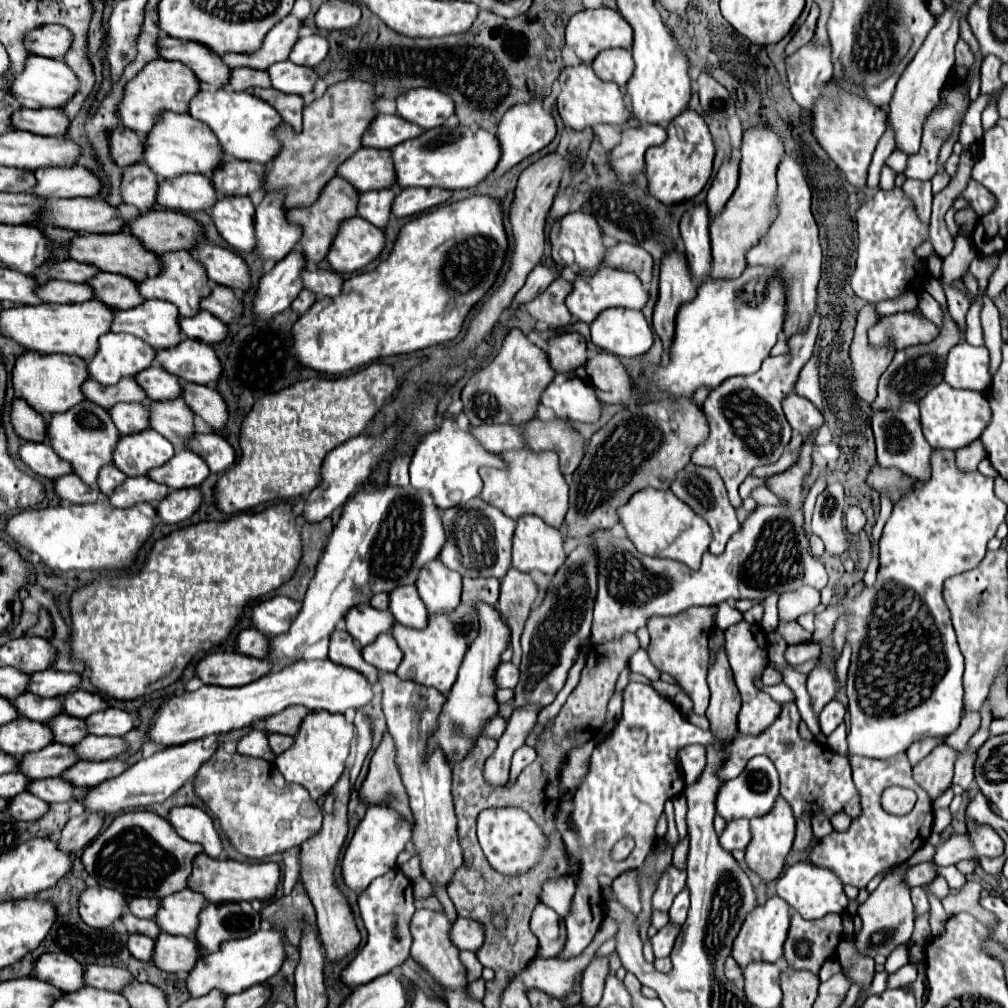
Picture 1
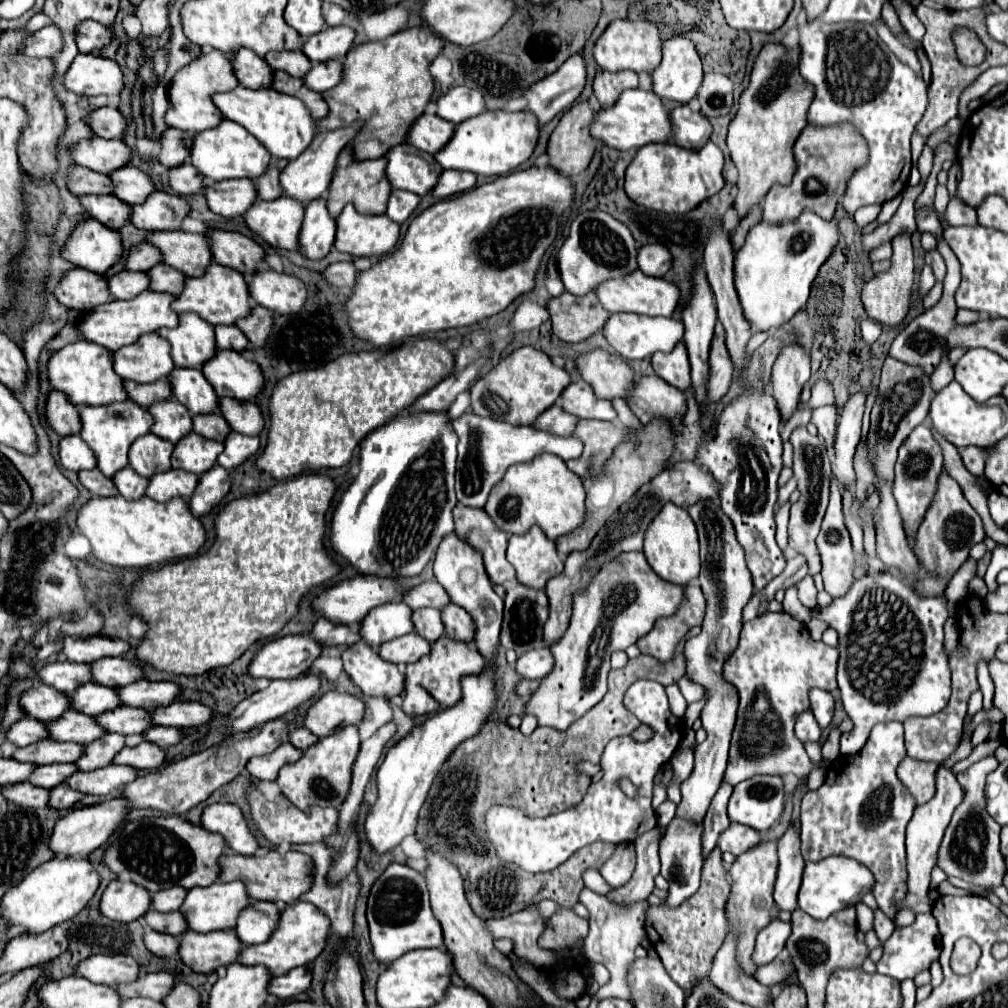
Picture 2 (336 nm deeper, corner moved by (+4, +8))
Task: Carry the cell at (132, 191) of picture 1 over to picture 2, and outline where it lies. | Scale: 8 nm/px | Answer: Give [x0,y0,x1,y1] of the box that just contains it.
[169,162,205,196]

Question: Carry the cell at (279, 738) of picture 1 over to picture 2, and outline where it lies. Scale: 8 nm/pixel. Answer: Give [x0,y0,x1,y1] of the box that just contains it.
[289,728,319,750]

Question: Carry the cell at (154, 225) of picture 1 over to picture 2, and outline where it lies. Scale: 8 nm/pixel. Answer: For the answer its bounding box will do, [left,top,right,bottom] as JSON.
[205,230,263,274]

